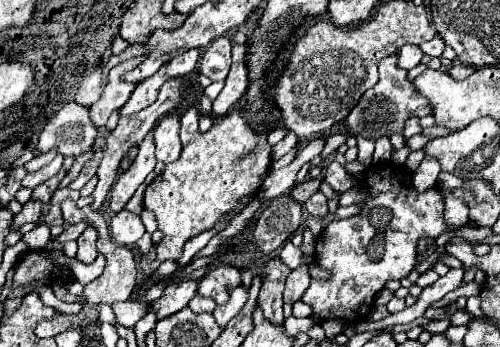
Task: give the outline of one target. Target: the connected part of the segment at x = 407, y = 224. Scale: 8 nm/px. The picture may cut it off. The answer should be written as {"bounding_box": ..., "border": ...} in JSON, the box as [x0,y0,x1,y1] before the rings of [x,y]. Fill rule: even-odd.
{"bounding_box":[301,162,449,324],"border":[[[389,162],[381,166],[377,164],[369,166],[365,176],[367,176],[367,186],[369,186],[369,198],[365,200],[365,208],[357,216],[329,222],[329,226],[317,236],[315,260],[331,276],[327,280],[311,278],[311,284],[301,300],[311,306],[313,310],[311,318],[319,324],[323,324],[325,320],[333,320],[333,318],[345,320],[349,324],[359,324],[367,320],[377,292],[381,292],[389,280],[403,280],[415,268],[415,248],[417,248],[419,238],[423,236],[437,238],[441,232],[449,230],[443,220],[443,196],[439,188],[431,188],[423,194],[417,192],[409,182],[405,182],[405,174]]]}

